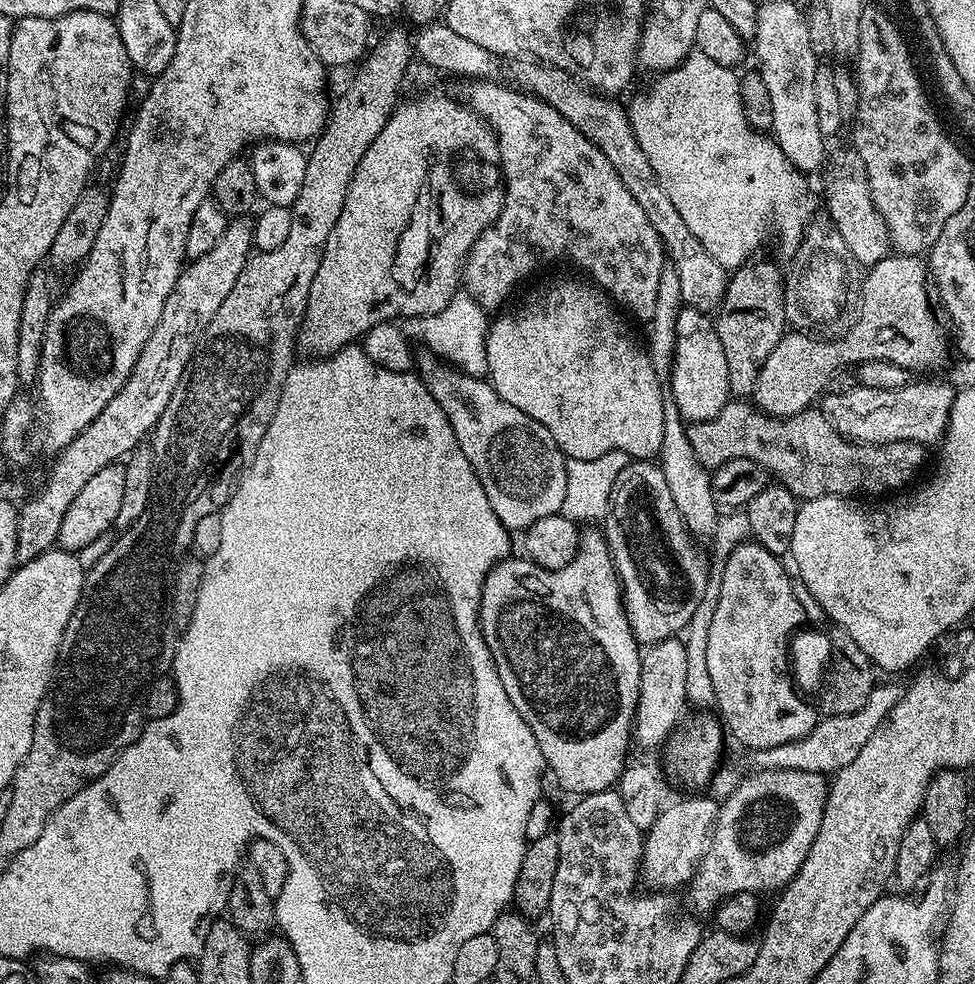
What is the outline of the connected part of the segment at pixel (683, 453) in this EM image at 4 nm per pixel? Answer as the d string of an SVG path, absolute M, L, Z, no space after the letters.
M670 398L664 402L664 429L658 463L666 474L666 486L670 486L670 494L674 498L674 504L678 506L678 514L684 520L685 529L693 537L711 538L716 529L718 515L718 505L712 493L712 478L709 469L702 467L698 462L694 446L690 446L688 424L678 406Z

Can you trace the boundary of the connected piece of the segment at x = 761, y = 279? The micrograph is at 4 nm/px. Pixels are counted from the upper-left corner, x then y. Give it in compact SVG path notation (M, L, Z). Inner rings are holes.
M760 259L749 260L729 275L724 302L714 320L718 342L722 342L722 350L726 353L728 391L736 398L751 397L762 362L770 358L770 350L778 346L786 331L781 269L776 269L768 260Z

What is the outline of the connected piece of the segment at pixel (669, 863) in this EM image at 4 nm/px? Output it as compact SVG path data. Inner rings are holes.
M692 794L689 800L680 800L677 804L661 807L658 818L646 829L644 837L644 853L640 859L640 875L639 879L645 884L648 890L676 890L681 886L687 885L691 881L692 876L696 873L696 868L700 864L700 860L704 856L704 852L708 848L708 841L712 834L712 824L716 821L716 813L718 811L717 801L712 801L708 796L700 796L704 794Z

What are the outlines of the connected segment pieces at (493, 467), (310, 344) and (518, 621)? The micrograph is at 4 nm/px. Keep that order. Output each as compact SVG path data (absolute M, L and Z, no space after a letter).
M421 351L414 356L418 378L443 410L462 454L466 454L474 474L482 482L482 490L486 490L494 514L498 514L504 527L526 530L539 520L555 517L566 496L568 460L560 453L562 445L554 442L550 430L542 422L534 422L530 414L522 414L518 406L510 406L487 379L479 380L476 377L479 375L453 370L435 353Z
M424 92L413 100L401 99L389 114L386 126L382 126L378 138L374 138L366 154L362 154L362 162L358 162L354 170L354 178L350 178L350 190L346 190L346 202L342 206L342 214L338 214L338 222L334 222L334 230L330 230L326 238L326 246L322 250L322 262L318 262L318 274L314 274L314 282L310 282L306 310L300 323L300 331L296 334L296 347L300 352L304 351L308 355L305 357L332 356L338 350L359 341L374 326L387 324L400 318L396 316L425 318L438 315L461 287L464 259L468 256L468 251L474 246L476 239L498 218L504 205L504 185L496 133L485 122L483 116L473 112L459 99L456 100L451 100L444 92Z
M588 526L581 531L580 545L578 550L574 554L574 558L566 566L562 566L558 570L551 572L546 570L542 566L538 566L533 560L527 558L521 558L521 560L515 560L515 558L509 558L507 560L501 560L500 563L494 565L490 570L490 574L484 580L484 585L480 591L480 611L478 613L478 623L480 625L480 633L490 654L492 655L492 661L494 666L498 670L498 678L502 682L502 690L506 690L506 698L510 698L510 702L514 702L514 710L518 710L518 714L526 722L526 726L530 726L530 730L534 734L534 738L538 742L538 746L542 750L544 755L544 762L549 773L553 772L556 775L556 780L565 788L568 792L573 792L573 797L579 798L581 796L589 796L595 792L609 791L619 781L620 776L624 773L626 767L626 761L628 756L628 744L630 748L630 741L632 740L632 719L636 713L636 699L638 698L638 690L640 689L640 658L642 655L641 649L638 647L637 640L634 634L631 632L631 626L628 624L628 615L624 609L624 593L620 590L620 577L616 574L616 567L612 565L612 555L608 549L608 539L604 537L603 531L596 526Z

